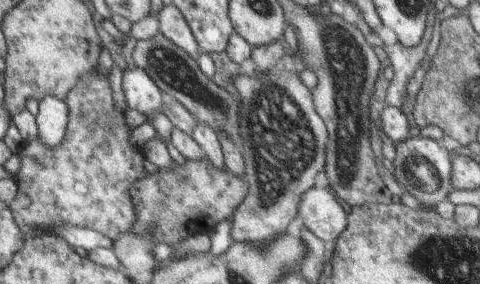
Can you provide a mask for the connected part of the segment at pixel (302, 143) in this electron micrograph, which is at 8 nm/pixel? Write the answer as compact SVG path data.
M276 66L263 73L254 71L250 75L237 74L231 76L231 79L238 92L238 141L242 150L243 174L249 184L249 194L233 212L229 233L232 241L254 243L261 248L266 243L272 243L278 235L286 234L288 222L298 215L297 208L302 194L313 186L314 176L326 169L327 127L325 121L316 114L311 90L298 79L296 73Z

